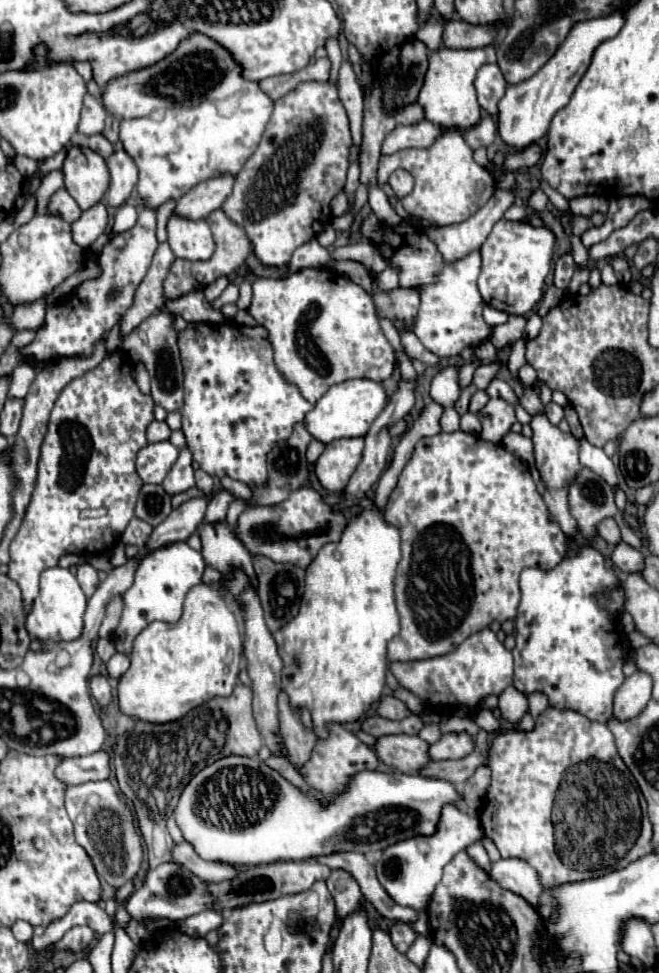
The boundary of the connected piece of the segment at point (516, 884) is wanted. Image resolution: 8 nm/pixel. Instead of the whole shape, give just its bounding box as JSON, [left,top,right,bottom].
[489,859,545,907]

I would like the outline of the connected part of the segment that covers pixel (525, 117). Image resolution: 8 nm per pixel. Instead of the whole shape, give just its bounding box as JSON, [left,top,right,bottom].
[499,11,623,149]

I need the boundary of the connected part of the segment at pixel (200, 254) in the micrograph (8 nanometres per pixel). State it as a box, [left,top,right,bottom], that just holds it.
[167,213,215,259]

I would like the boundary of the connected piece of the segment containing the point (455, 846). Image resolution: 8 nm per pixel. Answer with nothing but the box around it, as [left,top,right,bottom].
[375,805,483,909]

